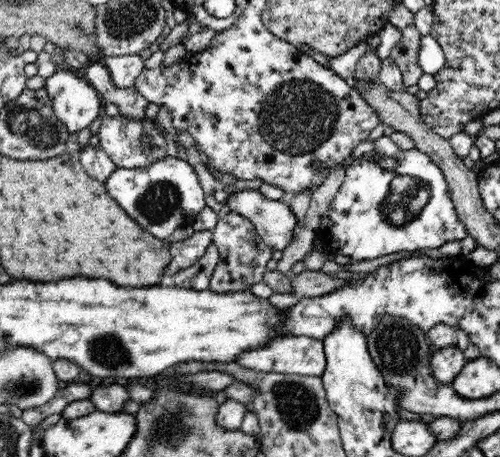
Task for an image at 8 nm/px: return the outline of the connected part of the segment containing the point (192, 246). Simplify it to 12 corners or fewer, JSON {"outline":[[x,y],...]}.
{"outline":[[211,230],[171,242],[163,275],[198,263],[213,243]]}

